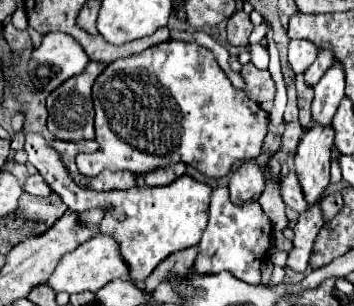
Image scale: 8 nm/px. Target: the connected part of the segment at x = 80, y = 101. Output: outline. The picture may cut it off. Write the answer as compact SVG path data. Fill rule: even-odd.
M91 61L91 65L87 65L87 69L81 75L67 79L63 85L59 85L59 89L49 93L49 97L47 97L47 109L49 109L47 127L53 137L63 139L63 141L95 139L95 129L93 129L93 115L95 113L93 113L93 101L91 101L91 85L103 69L105 69L103 63Z

